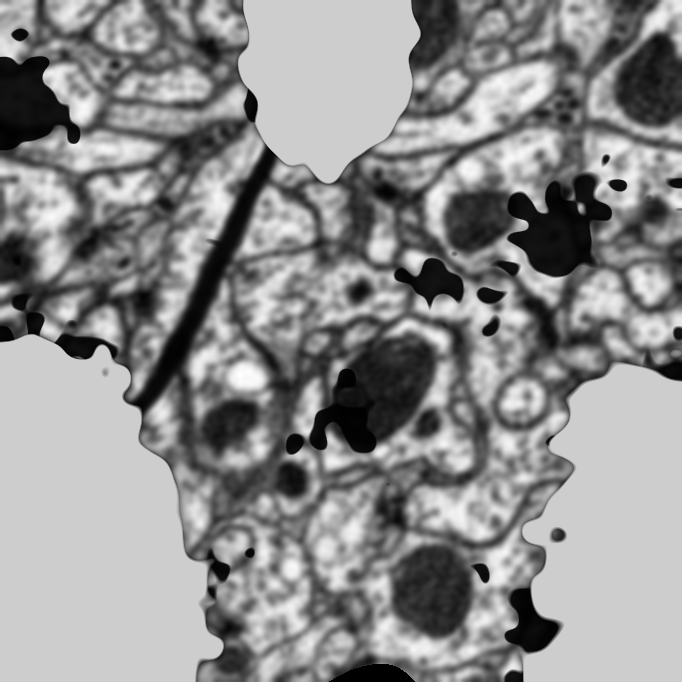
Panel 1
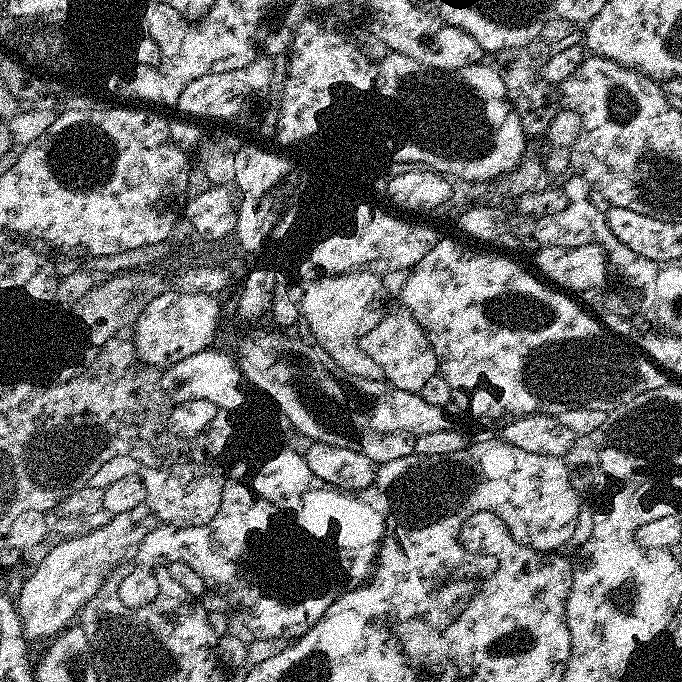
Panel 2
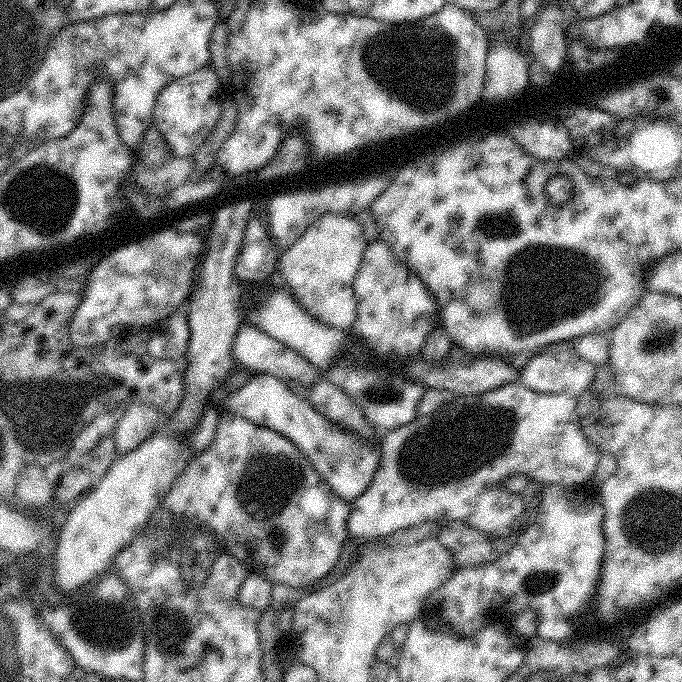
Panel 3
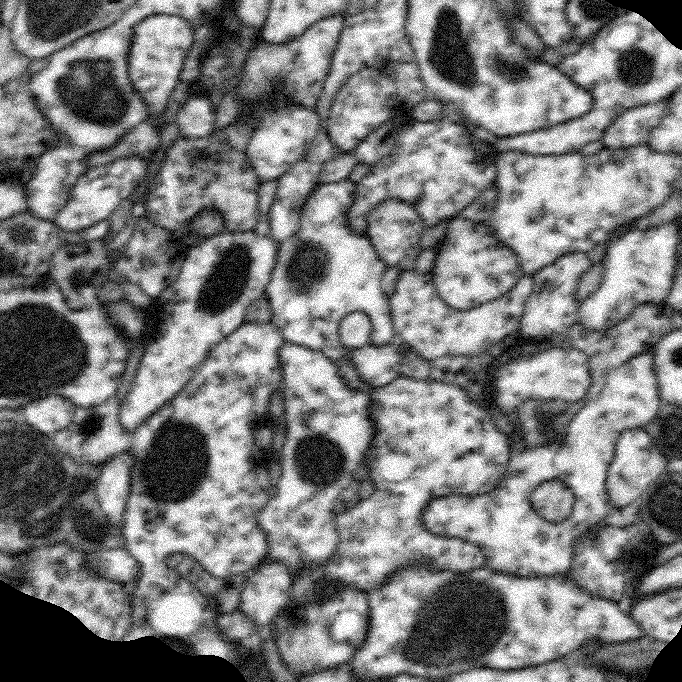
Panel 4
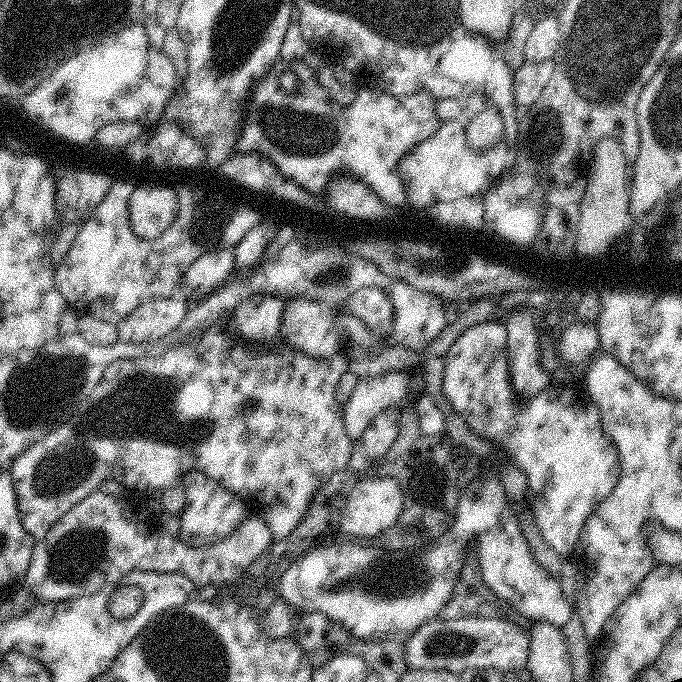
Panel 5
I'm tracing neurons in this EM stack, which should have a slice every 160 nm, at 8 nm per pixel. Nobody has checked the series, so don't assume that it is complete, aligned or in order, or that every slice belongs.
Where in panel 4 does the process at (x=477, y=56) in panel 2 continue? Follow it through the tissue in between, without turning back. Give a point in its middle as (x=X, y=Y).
(x=636, y=462)

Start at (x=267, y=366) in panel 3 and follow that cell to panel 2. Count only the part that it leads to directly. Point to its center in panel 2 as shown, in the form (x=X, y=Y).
(x=212, y=376)

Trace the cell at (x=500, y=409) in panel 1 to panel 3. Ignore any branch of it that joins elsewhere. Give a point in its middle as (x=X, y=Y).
(x=447, y=468)

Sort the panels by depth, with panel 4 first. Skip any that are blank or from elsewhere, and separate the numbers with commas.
4, 5, 2, 3, 1

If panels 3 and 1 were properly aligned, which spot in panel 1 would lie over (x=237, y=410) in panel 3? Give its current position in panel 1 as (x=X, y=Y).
(x=426, y=175)

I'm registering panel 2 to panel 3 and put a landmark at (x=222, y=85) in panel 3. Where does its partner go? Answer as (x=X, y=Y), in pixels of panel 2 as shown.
(x=251, y=89)

